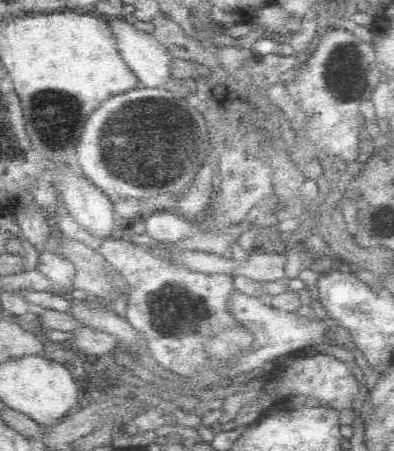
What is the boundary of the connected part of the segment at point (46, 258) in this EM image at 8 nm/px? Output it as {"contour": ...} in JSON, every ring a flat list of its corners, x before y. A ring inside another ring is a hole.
{"contour":[[41,251,37,271,41,271,47,277,47,281,51,281,51,287,61,287,61,289,65,289,65,287,71,289,73,287,75,267,63,255]]}

